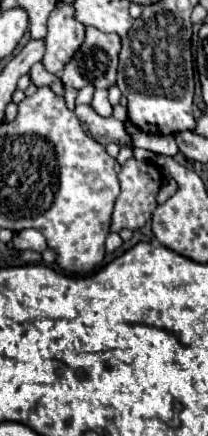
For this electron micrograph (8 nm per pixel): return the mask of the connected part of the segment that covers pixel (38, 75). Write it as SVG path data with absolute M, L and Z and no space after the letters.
M37 62L33 68L31 68L31 72L29 72L29 76L31 76L31 82L35 84L35 86L49 86L57 96L63 96L63 84L61 84L61 80L55 76L55 74L49 74L45 68L43 68L43 64L41 62Z

